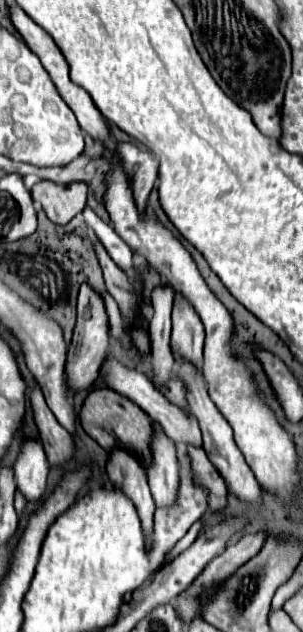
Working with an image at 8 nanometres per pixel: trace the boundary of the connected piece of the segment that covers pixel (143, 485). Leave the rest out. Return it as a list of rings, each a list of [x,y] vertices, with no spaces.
[[[113,449],[105,463],[105,471],[107,471],[111,483],[121,487],[123,493],[135,503],[145,533],[151,533],[155,503],[149,493],[145,467],[141,467],[141,463],[137,463],[137,459],[133,459],[133,455],[125,455],[125,451]]]

